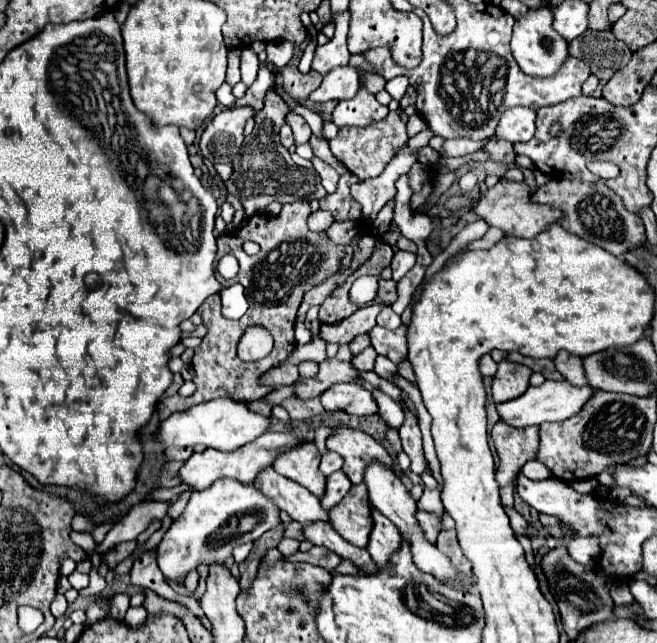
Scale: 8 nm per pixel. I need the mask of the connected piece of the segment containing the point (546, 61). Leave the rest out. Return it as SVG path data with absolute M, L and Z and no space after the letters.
M539 6L537 10L527 10L521 18L515 20L513 26L513 40L511 40L511 52L517 60L519 68L529 76L551 76L555 74L561 64L567 60L567 40L561 38L553 26L551 26L551 8Z

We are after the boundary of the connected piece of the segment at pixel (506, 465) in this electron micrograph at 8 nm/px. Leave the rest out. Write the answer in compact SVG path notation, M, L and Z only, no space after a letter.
M499 420L491 436L499 454L499 468L495 478L501 488L501 502L511 508L517 472L525 462L535 460L535 450L539 450L539 428L517 430Z

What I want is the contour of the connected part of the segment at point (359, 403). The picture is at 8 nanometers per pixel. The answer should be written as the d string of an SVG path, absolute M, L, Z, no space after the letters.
M337 384L329 388L325 394L321 394L321 402L325 410L341 410L355 416L369 416L377 414L377 402L359 384Z

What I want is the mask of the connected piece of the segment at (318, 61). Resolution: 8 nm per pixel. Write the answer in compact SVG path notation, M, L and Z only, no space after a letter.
M349 10L335 14L335 36L325 46L317 46L313 68L325 76L335 66L347 66L351 52L347 50L347 26L349 26Z

